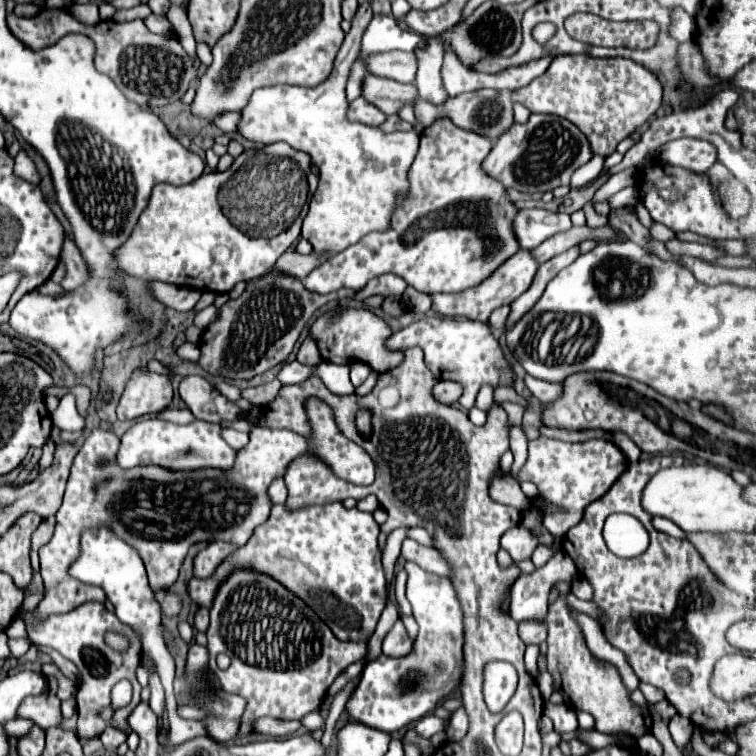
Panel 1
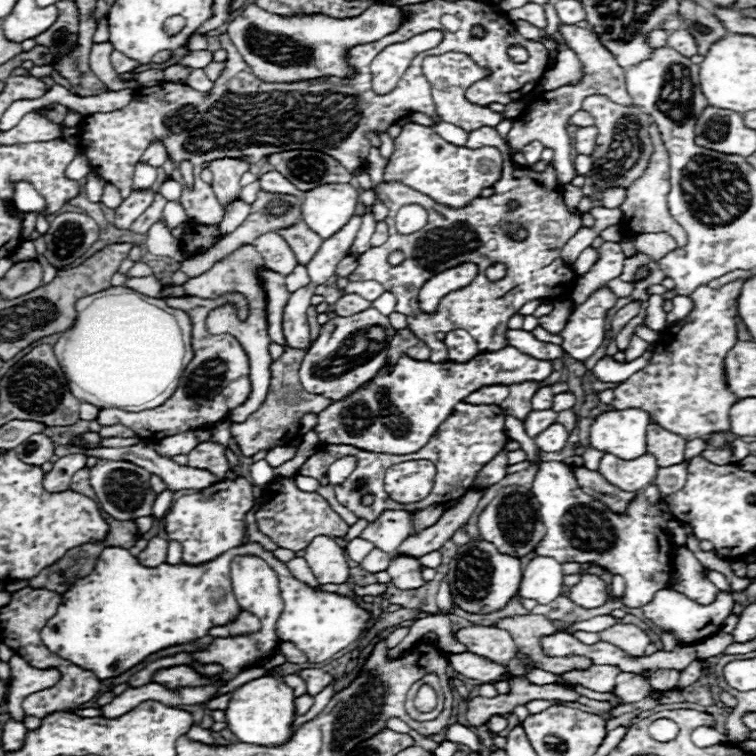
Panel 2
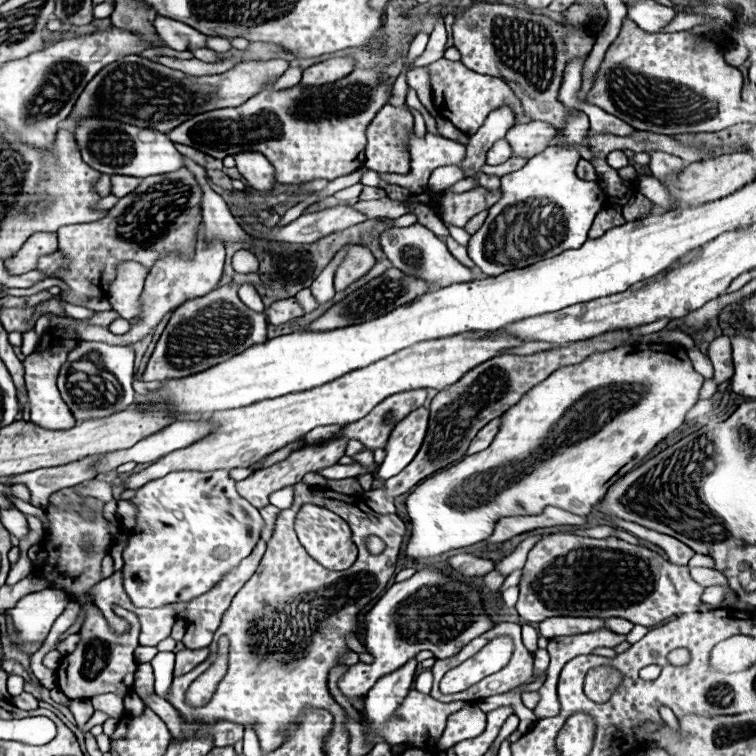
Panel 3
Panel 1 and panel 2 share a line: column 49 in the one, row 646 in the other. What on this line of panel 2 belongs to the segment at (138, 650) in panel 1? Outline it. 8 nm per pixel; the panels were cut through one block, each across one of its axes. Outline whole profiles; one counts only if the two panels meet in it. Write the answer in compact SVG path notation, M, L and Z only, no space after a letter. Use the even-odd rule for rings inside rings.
M614 624L612 628L602 630L600 638L604 642L612 642L614 646L622 648L632 656L644 656L644 648L650 644L646 632L634 624Z

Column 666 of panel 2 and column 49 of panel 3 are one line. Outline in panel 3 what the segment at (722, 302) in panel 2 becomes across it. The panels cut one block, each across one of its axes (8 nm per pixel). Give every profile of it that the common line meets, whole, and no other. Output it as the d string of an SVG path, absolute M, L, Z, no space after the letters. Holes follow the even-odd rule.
M48 328L42 334L34 354L26 356L26 360L24 360L24 368L26 368L24 380L26 380L26 388L28 388L30 422L32 424L36 424L40 428L46 428L46 430L64 430L64 428L72 428L72 424L76 424L76 420L72 418L72 412L68 412L68 406L60 398L60 392L56 388L56 378L58 378L58 372L60 372L62 364L66 362L68 354L80 342L82 342L82 338L72 328L68 328L68 330L64 330L64 328Z

